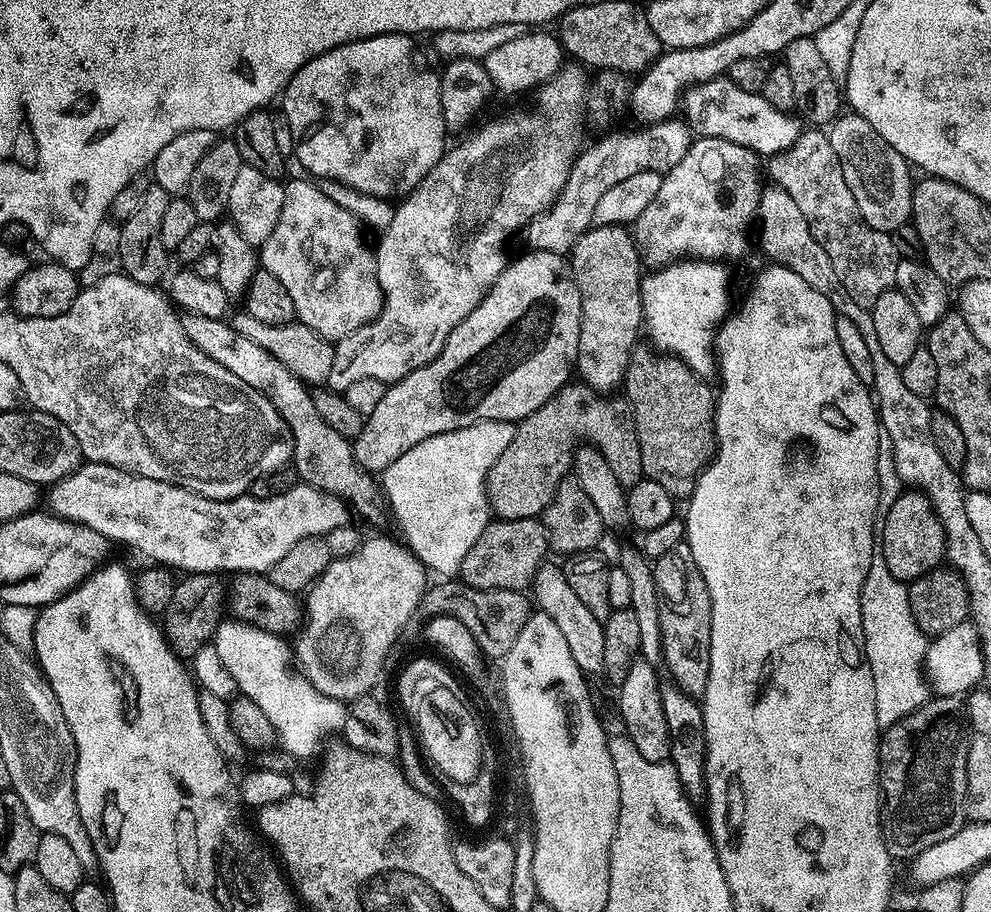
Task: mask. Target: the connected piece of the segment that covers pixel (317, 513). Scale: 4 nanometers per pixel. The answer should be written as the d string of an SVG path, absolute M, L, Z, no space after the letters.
M91 462L81 463L75 472L71 472L64 480L51 485L47 489L48 504L53 513L57 517L65 521L71 521L73 524L84 524L90 530L94 530L98 534L102 534L110 542L116 540L120 544L129 544L132 548L137 548L144 556L149 556L149 561L155 562L160 566L167 566L173 570L181 570L191 574L194 572L215 572L217 574L239 574L242 572L255 572L257 574L267 573L269 568L274 566L274 562L278 562L278 558L283 558L298 542L302 542L302 538L310 538L311 536L327 537L330 530L338 530L338 526L349 523L350 513L349 505L345 504L337 496L331 496L325 492L320 492L316 488L312 488L309 484L298 482L290 490L286 490L286 494L278 494L274 498L266 498L265 500L256 500L250 494L236 497L235 500L211 500L205 496L199 496L196 492L191 492L185 488L180 488L177 484L167 484L161 480L154 478L146 478L145 476L136 476L133 472L124 472L120 468L115 468L109 464L93 464Z

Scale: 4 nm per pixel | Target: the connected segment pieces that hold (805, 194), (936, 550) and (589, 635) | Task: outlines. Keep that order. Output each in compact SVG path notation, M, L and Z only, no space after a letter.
M803 131L794 146L767 157L766 172L767 175L768 172L772 175L771 183L775 187L786 190L786 194L794 198L798 210L802 210L802 218L806 218L810 226L810 234L814 234L822 250L826 250L842 286L846 286L846 294L850 294L850 298L854 298L858 306L868 308L876 301L878 294L896 287L898 262L901 259L898 250L889 233L874 230L862 218L858 210L858 202L854 202L854 194L850 194L850 186L846 186L846 174L842 174L842 162L838 162L838 154L834 154L834 146L830 146L827 131Z
M904 490L900 497L888 508L888 513L883 513L882 523L878 528L878 551L884 556L886 566L894 578L905 582L917 580L922 574L926 574L931 568L941 567L945 559L948 547L944 537L944 527L930 502L930 498L919 490Z
M545 562L540 565L538 574L532 579L531 595L534 597L534 604L539 611L550 614L550 618L558 626L558 631L566 637L566 642L570 645L570 658L578 662L578 666L583 670L585 677L599 677L604 671L602 657L606 638L604 637L604 625L594 614L590 614L590 609L583 604L574 594L570 587L570 582L566 582L566 574L559 563Z

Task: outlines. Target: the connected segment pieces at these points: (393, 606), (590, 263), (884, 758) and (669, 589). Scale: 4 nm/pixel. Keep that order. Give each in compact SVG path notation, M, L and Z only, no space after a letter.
M382 536L367 537L354 554L333 559L306 593L308 604L306 600L306 615L295 633L294 660L298 668L300 663L304 679L334 700L353 702L373 691L396 639L421 607L426 569L397 544Z
M596 224L578 237L577 242L570 253L570 267L572 270L572 276L576 279L576 285L580 291L580 333L578 334L578 354L576 355L575 371L578 373L579 379L587 384L589 388L595 388L597 390L612 390L608 388L614 387L615 384L617 387L617 385L623 381L624 375L626 374L628 359L630 358L632 349L635 348L638 343L638 337L636 337L636 335L639 334L640 328L642 332L642 325L644 324L644 303L640 297L640 286L642 283L642 261L640 259L640 249L636 247L633 233L629 231L625 225Z
M937 695L893 728L883 729L878 744L882 835L884 851L897 861L911 861L912 857L922 854L922 850L964 828L969 735L966 704L960 696Z
M685 542L673 546L652 564L654 582L658 586L660 599L660 621L662 622L663 665L668 666L671 679L688 696L703 697L710 682L710 630L712 629L712 599L710 590L690 554Z

